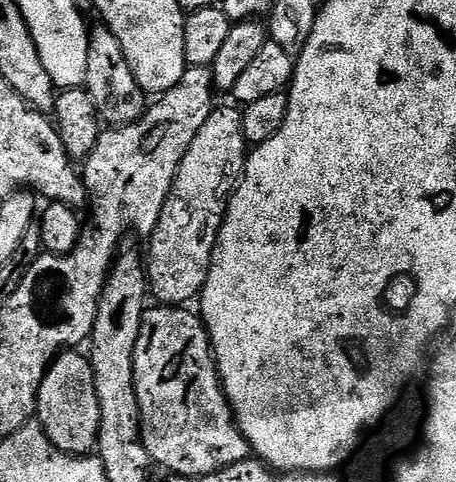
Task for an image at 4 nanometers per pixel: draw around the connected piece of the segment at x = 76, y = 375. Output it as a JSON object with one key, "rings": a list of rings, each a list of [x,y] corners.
{"rings":[[[66,351],[50,365],[37,396],[36,420],[41,420],[44,436],[70,457],[84,457],[98,448],[101,436],[99,395],[95,395],[93,362],[81,351]]]}

